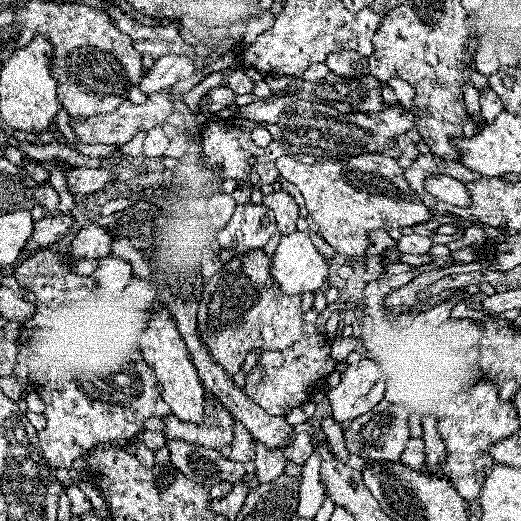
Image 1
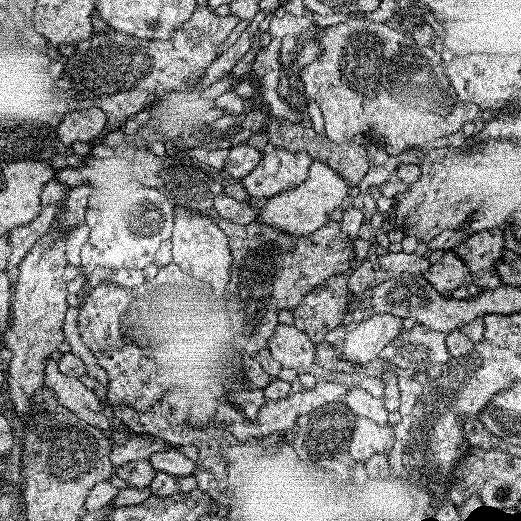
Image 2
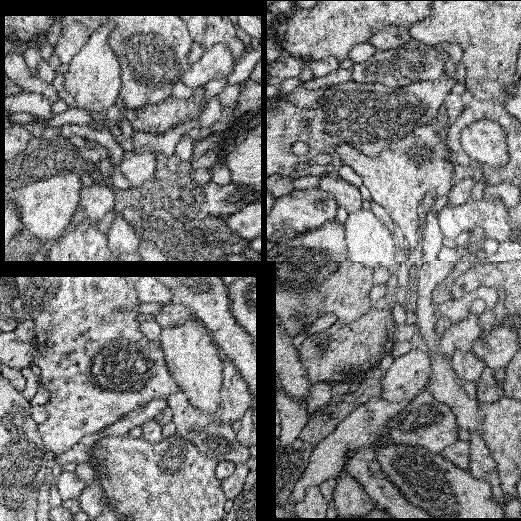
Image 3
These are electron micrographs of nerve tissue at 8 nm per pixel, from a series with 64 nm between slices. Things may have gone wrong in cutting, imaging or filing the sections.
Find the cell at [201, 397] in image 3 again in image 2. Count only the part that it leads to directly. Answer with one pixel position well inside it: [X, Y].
[200, 248]

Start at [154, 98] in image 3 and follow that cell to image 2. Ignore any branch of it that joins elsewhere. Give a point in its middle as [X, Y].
[145, 0]

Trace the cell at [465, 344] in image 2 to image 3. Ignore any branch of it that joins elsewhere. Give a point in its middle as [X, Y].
[458, 455]

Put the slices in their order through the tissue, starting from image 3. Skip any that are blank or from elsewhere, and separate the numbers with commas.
3, 1, 2

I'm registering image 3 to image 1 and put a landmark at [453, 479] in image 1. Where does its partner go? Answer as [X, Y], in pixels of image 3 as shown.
[497, 480]

